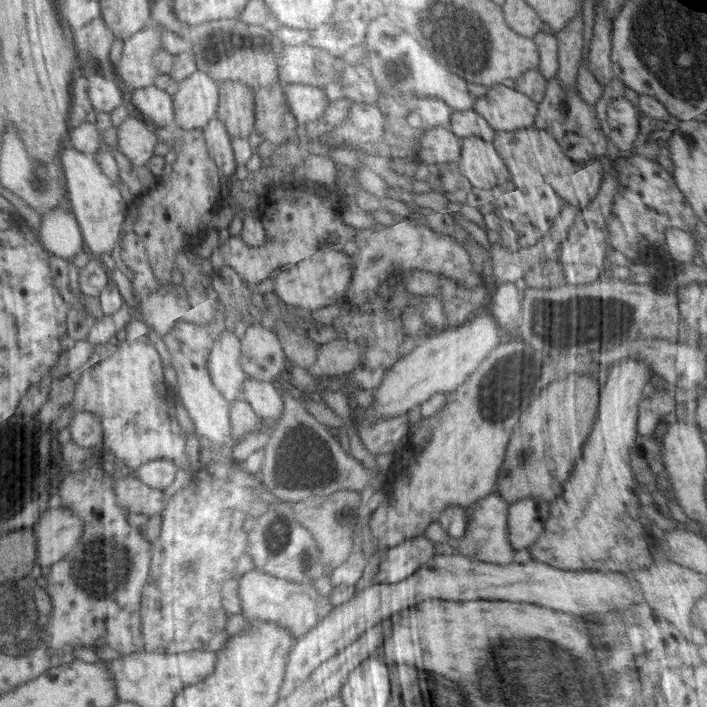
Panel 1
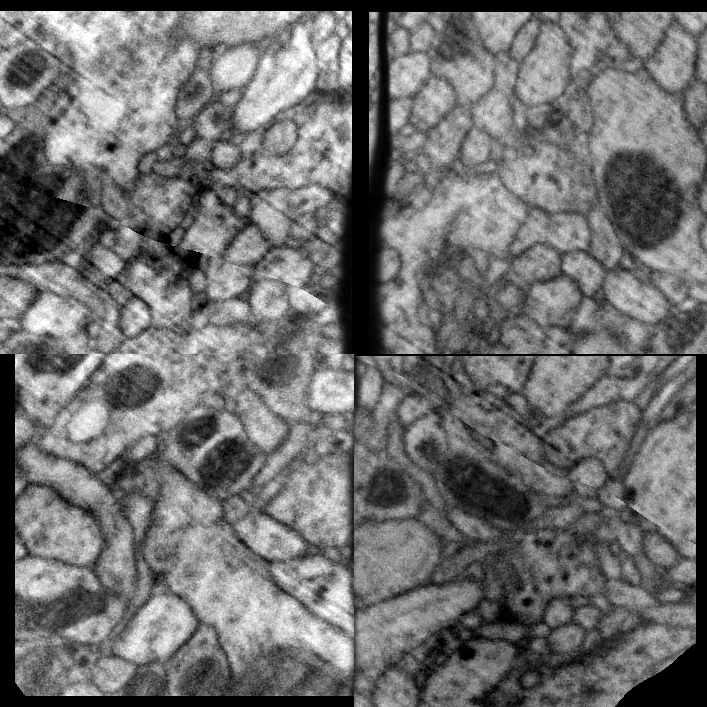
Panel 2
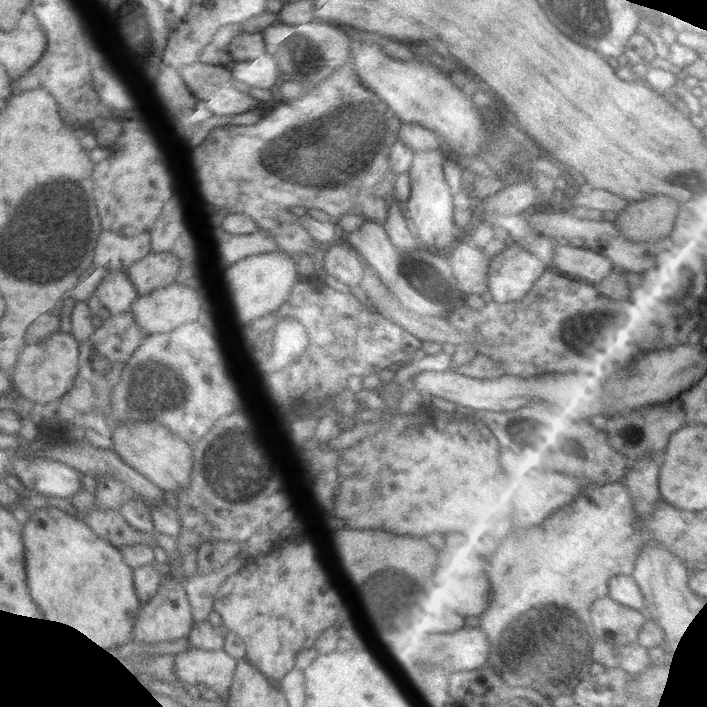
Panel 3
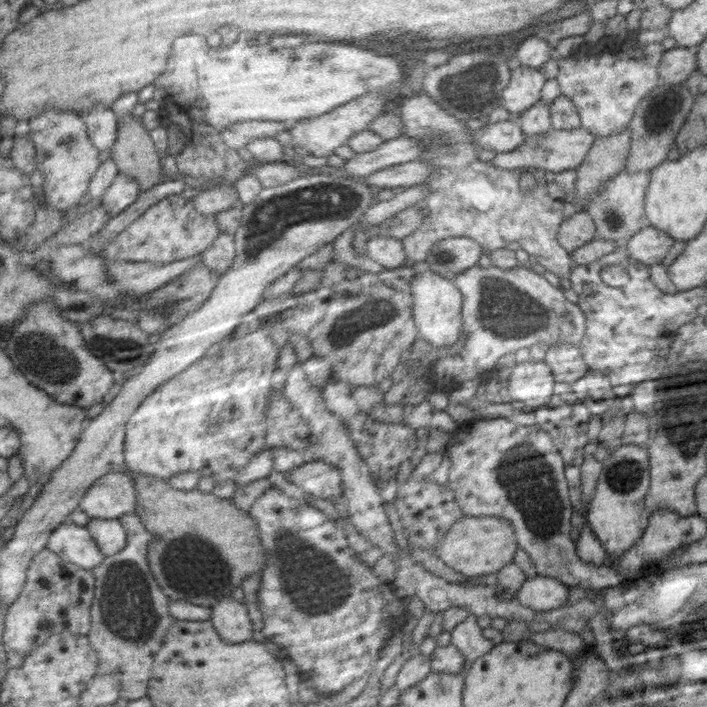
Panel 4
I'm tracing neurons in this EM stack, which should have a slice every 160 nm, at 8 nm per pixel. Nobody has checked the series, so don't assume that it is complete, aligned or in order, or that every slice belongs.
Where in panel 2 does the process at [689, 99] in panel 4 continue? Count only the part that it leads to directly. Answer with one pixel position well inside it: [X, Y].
[457, 54]

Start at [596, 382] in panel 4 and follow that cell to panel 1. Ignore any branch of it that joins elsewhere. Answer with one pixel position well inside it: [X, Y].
[470, 123]

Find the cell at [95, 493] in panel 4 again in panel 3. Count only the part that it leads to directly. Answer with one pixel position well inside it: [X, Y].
[467, 597]

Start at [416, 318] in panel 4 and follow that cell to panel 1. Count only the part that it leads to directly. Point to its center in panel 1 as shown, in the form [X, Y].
[322, 278]

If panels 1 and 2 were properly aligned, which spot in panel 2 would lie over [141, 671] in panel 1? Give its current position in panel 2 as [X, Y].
[26, 447]

